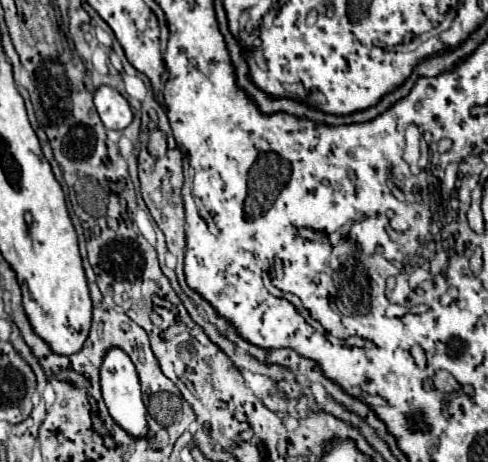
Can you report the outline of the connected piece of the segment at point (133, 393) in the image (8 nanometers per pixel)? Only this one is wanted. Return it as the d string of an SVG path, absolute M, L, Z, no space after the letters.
M109 350L103 358L101 366L101 390L103 390L103 400L107 404L107 410L111 418L115 420L117 426L121 426L133 440L147 438L149 428L147 428L147 408L141 400L141 388L139 388L139 378L135 372L135 366L131 364L129 356L123 350Z

